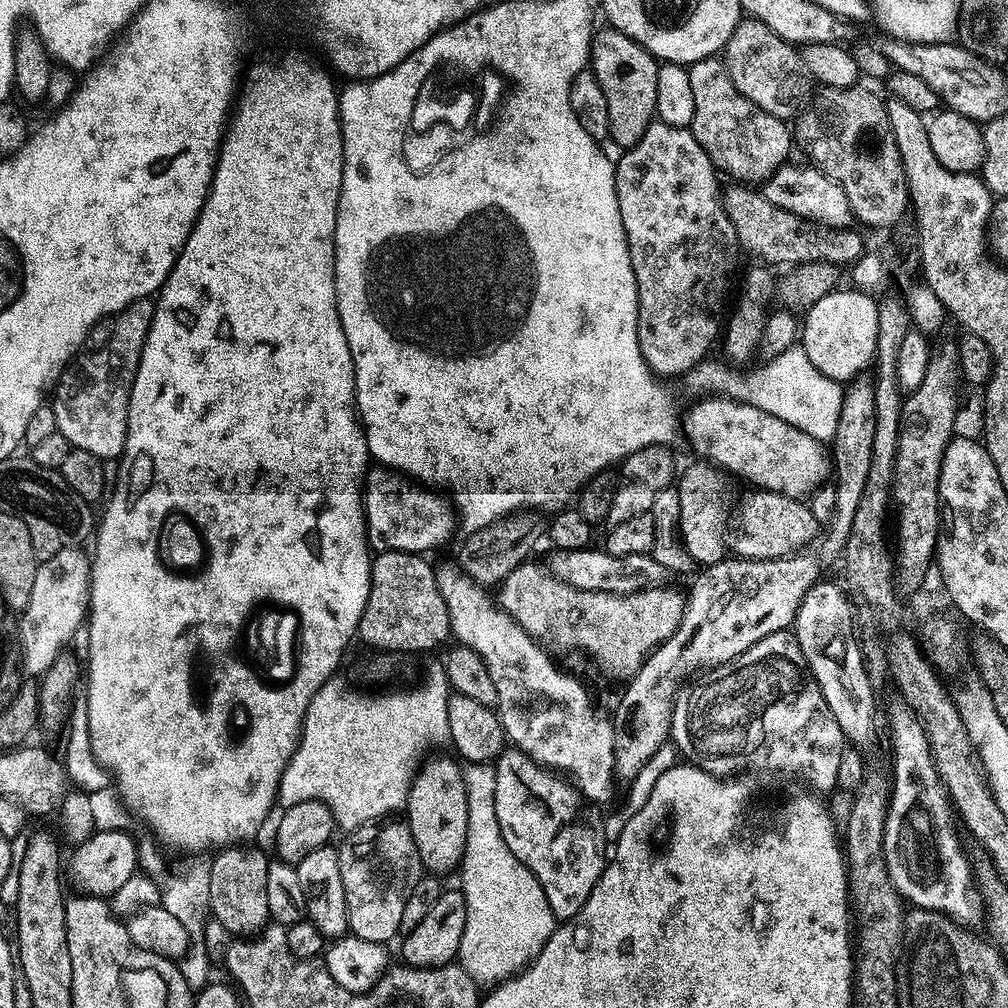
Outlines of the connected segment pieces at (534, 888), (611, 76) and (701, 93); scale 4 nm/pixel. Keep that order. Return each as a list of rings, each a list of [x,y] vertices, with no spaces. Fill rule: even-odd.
[[[491,767],[472,768],[464,780],[468,783],[468,836],[466,832],[458,877],[464,883],[467,921],[462,930],[458,963],[475,981],[496,982],[511,977],[529,953],[552,935],[554,917],[536,875],[514,858],[502,838],[494,810],[495,771]]]
[[[615,30],[597,31],[590,49],[590,68],[595,72],[596,80],[602,86],[602,94],[606,94],[606,102],[610,106],[610,130],[608,135],[611,143],[616,143],[620,150],[627,150],[642,138],[642,134],[653,123],[656,116],[656,73],[658,64],[648,55],[646,49],[634,43],[626,34]]]
[[[715,55],[706,57],[702,61],[696,61],[687,65],[690,74],[690,87],[694,93],[694,118],[690,129],[698,143],[704,148],[708,159],[721,173],[729,172],[736,180],[758,180],[764,182],[769,176],[789,158],[788,151],[794,148],[794,136],[789,125],[777,116],[766,113],[760,116],[762,109],[757,104],[750,102],[732,84],[728,76],[728,70],[723,59]]]

